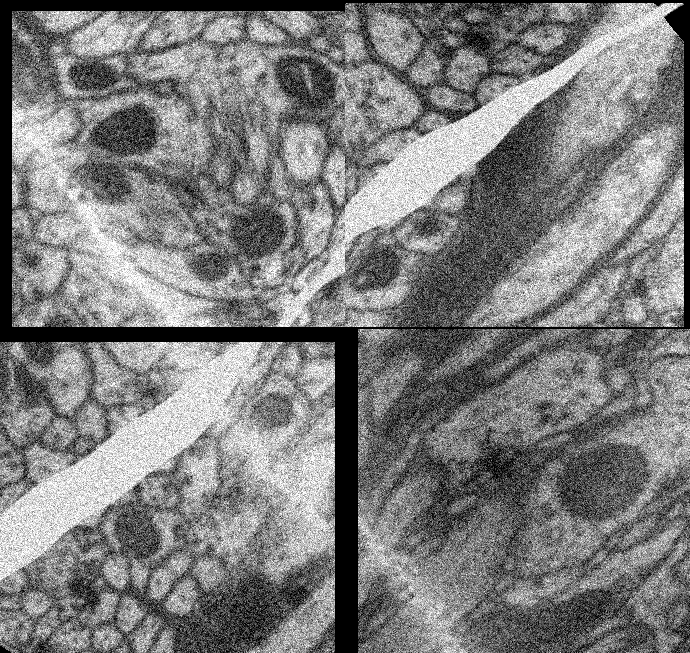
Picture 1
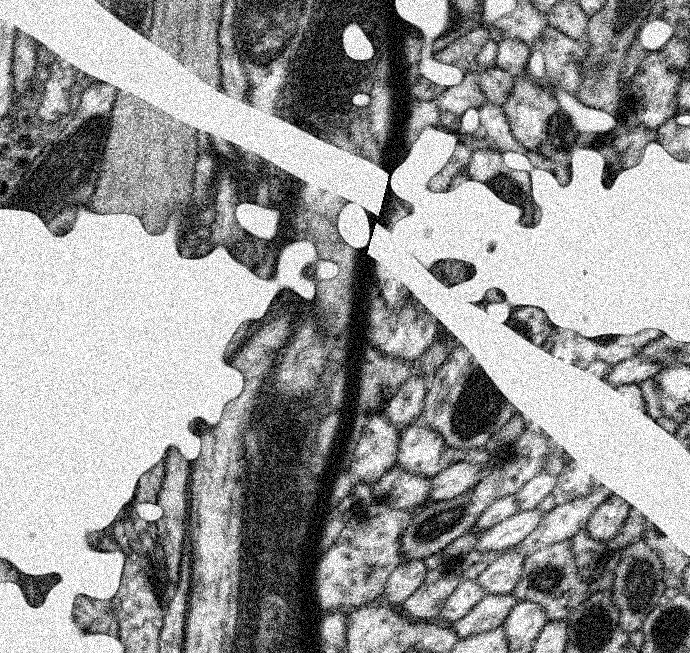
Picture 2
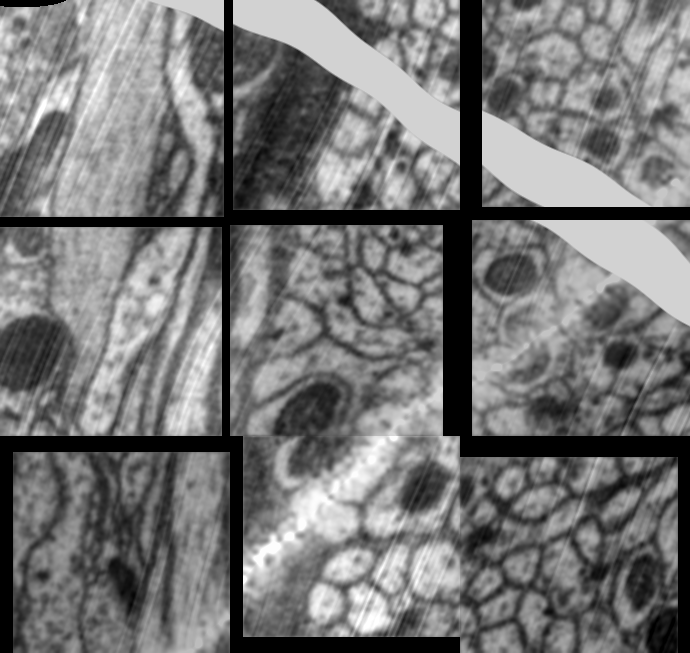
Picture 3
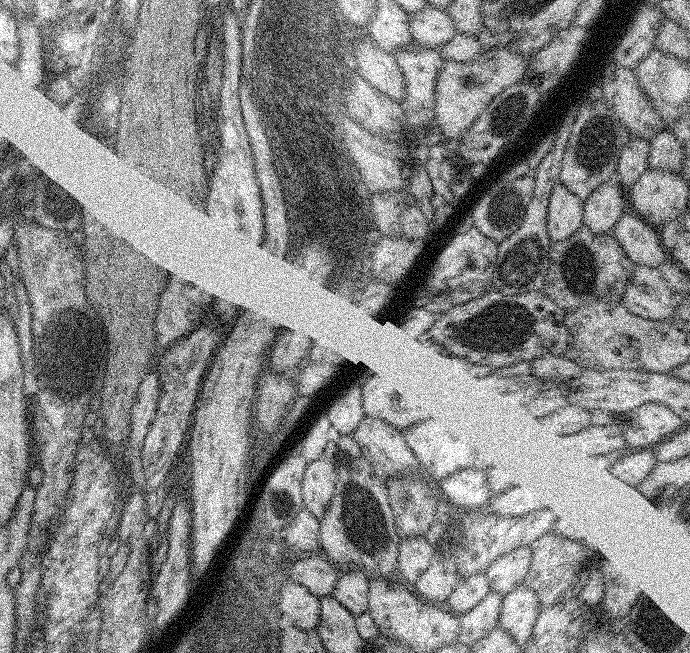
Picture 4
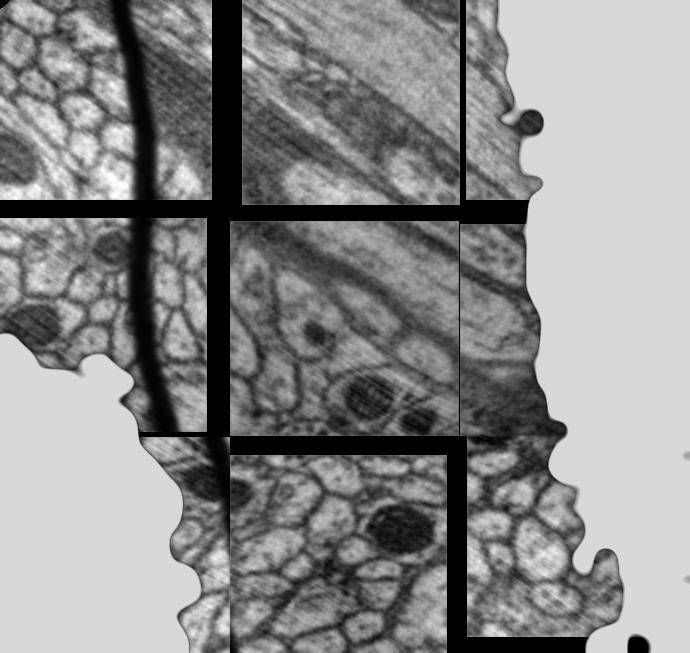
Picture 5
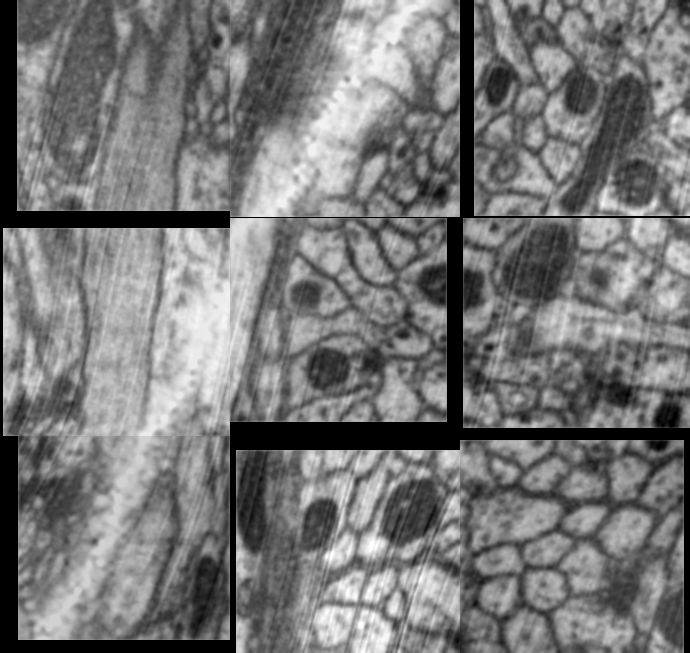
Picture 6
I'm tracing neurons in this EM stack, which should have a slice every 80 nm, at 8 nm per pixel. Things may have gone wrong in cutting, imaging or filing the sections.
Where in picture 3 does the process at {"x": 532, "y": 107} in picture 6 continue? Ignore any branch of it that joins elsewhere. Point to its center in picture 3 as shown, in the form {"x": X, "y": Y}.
{"x": 545, "y": 94}

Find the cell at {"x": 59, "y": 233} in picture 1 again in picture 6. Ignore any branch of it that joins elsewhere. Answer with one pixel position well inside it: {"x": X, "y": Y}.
{"x": 649, "y": 230}

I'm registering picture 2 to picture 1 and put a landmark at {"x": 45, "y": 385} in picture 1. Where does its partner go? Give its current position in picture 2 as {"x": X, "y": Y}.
{"x": 544, "y": 92}

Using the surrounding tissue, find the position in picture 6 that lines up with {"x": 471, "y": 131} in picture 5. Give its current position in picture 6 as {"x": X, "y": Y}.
{"x": 131, "y": 296}

